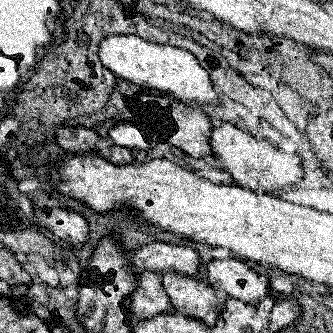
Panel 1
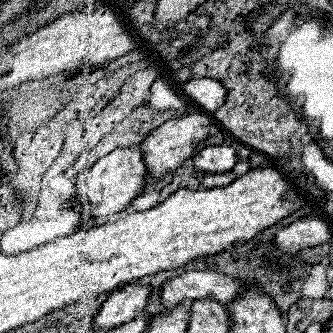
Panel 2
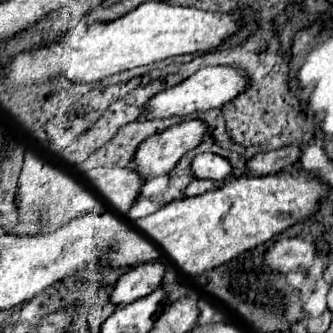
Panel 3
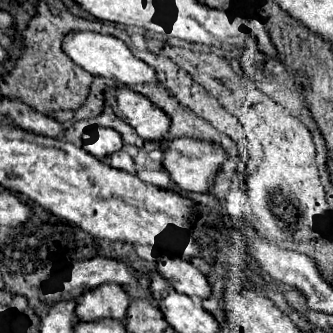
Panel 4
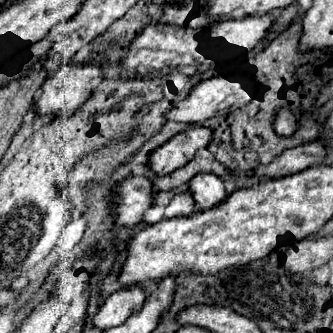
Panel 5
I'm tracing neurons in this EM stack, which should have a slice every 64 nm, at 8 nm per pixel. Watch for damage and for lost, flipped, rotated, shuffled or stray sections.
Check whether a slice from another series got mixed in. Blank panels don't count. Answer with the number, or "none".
none

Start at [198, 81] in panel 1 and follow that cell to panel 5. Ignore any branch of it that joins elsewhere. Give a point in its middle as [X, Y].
[220, 96]

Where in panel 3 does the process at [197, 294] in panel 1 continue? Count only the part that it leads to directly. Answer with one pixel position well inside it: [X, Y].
[180, 318]

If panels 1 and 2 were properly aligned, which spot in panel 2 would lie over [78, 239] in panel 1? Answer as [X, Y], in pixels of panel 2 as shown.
[273, 256]

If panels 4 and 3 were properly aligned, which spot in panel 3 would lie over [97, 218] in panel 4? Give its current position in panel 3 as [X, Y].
[213, 250]

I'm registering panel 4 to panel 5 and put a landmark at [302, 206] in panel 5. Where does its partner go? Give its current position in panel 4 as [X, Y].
[3, 157]

